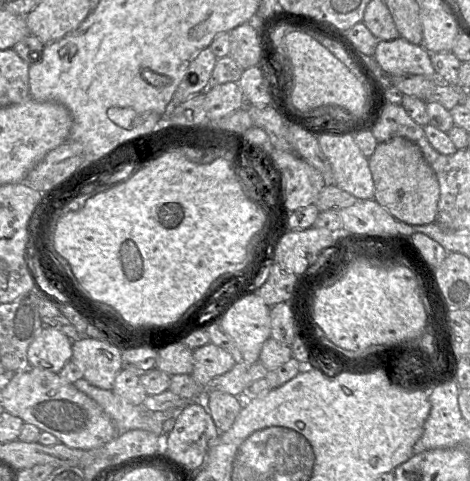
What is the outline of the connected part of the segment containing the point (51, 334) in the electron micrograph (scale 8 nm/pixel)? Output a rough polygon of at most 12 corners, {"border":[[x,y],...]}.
{"border":[[43,326],[27,350],[30,366],[59,373],[73,341]]}

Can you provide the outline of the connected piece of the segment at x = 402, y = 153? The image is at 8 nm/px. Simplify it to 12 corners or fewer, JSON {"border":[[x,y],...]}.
{"border":[[378,143],[374,199],[399,221],[436,220],[439,183],[415,143]]}

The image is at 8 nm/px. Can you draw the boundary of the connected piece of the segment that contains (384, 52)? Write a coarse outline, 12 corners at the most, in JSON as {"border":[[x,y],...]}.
{"border":[[405,38],[379,41],[374,59],[391,75],[436,77],[429,53]]}

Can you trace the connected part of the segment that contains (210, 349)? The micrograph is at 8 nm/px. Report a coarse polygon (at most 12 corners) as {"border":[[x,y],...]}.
{"border":[[211,342],[193,350],[192,376],[203,387],[236,364]]}

